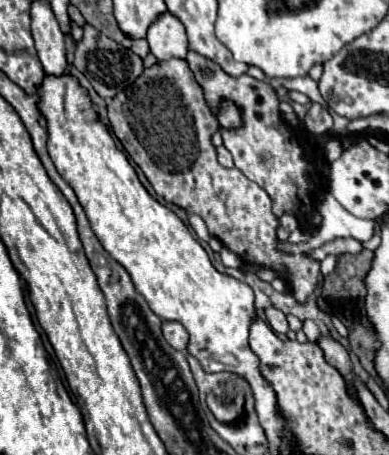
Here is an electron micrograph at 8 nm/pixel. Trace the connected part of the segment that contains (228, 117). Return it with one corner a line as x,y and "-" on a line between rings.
221,102
219,124
225,126
225,128
237,128
237,124
241,124
241,120
239,120
239,110
237,110
231,102

